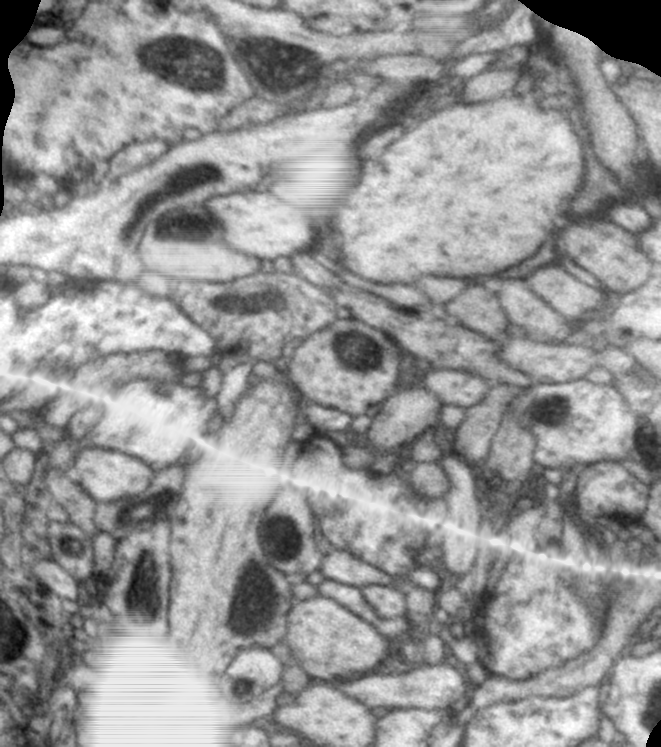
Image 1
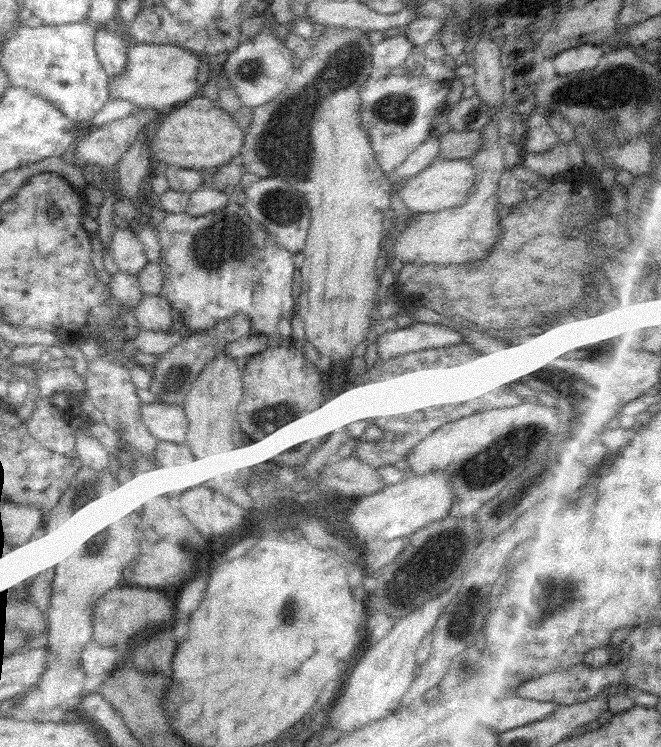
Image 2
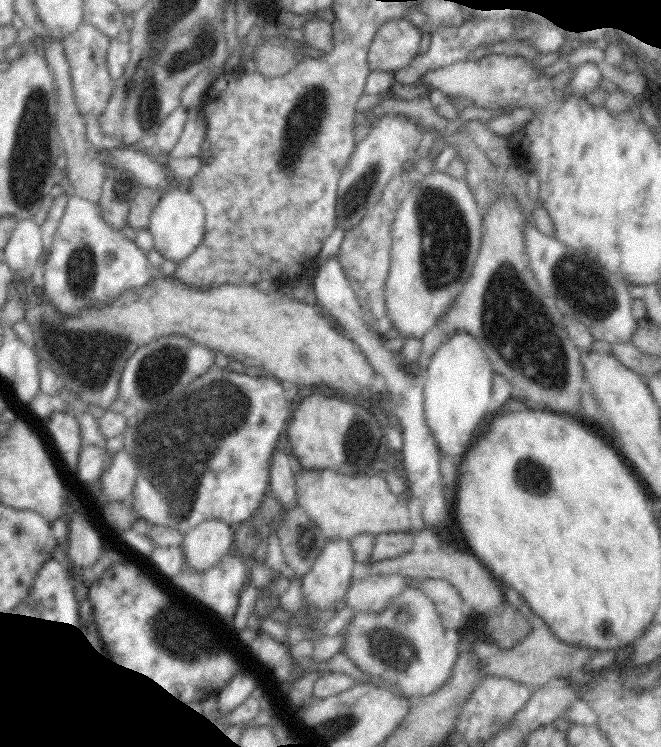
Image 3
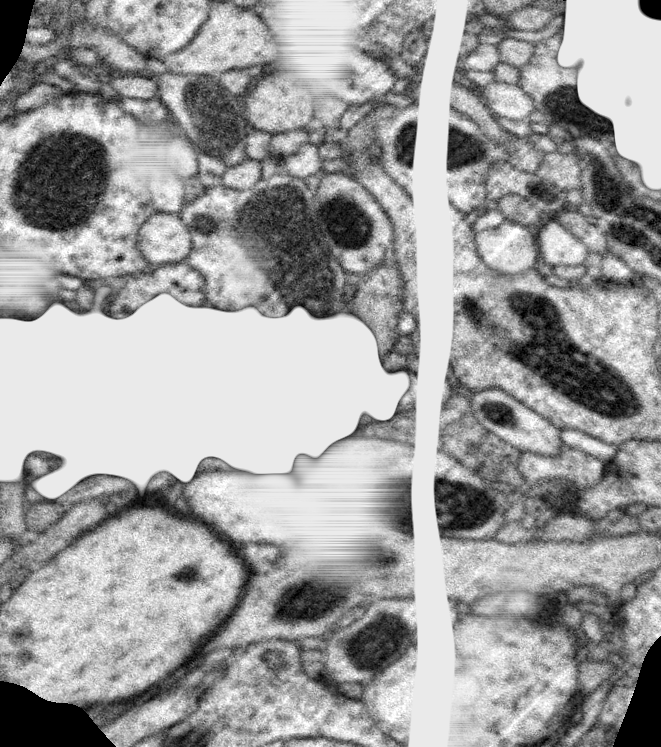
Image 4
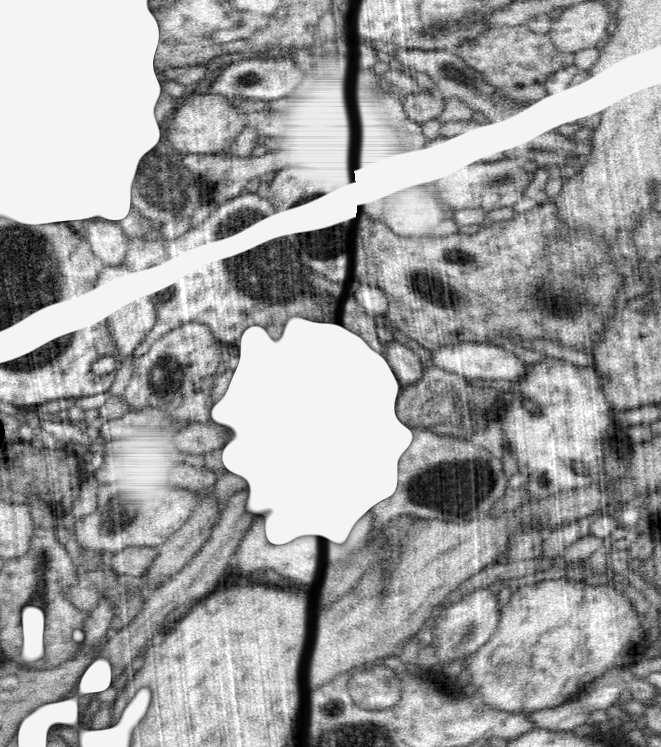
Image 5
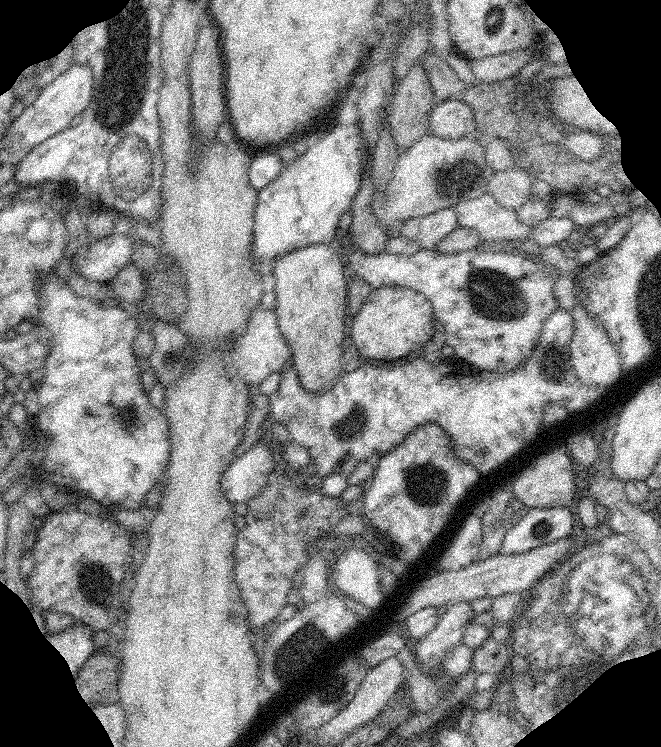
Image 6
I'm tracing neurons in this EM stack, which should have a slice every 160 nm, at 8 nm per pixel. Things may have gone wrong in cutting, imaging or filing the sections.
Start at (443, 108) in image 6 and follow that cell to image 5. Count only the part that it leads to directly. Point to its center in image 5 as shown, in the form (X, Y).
(134, 561)

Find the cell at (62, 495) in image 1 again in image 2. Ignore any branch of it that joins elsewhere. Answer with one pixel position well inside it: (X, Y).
(454, 145)

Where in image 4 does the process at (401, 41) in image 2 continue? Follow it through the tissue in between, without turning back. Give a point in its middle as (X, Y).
(507, 100)

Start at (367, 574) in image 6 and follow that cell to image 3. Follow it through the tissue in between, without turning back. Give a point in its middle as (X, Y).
(178, 224)

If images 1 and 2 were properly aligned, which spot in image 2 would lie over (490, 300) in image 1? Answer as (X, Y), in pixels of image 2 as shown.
(216, 531)

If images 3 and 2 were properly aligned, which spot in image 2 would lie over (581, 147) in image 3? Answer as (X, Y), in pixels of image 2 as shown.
(603, 554)

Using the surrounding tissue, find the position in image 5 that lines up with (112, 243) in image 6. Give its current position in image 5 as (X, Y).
(439, 633)

